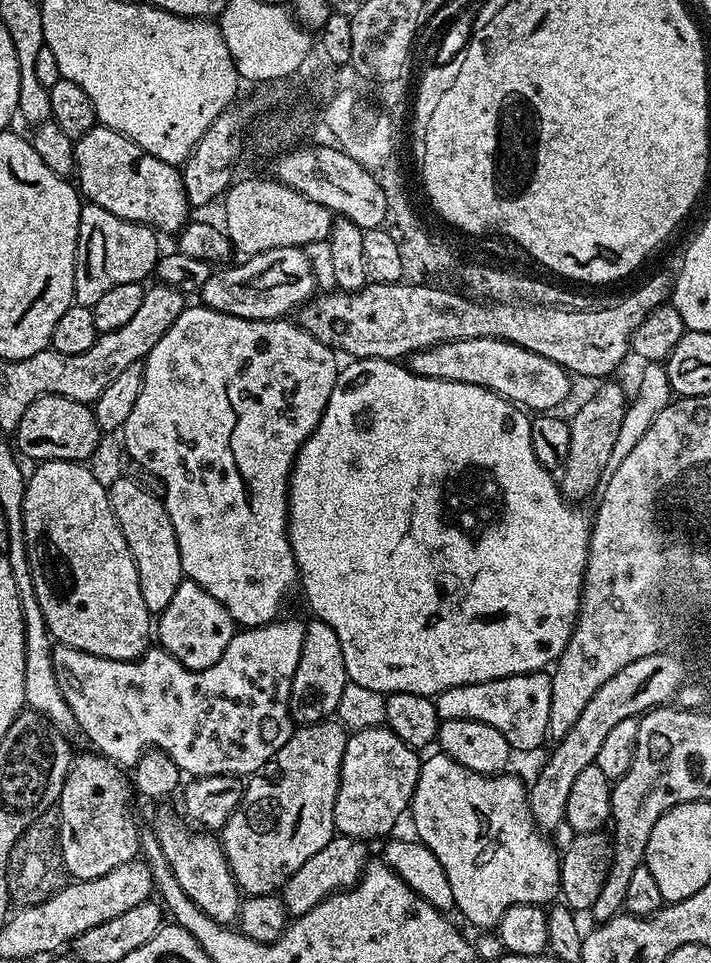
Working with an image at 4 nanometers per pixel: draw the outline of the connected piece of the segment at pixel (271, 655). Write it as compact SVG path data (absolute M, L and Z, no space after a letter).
M277 618L270 624L237 631L236 635L230 638L230 646L226 646L222 658L218 658L218 662L214 662L214 666L210 666L206 670L190 670L186 666L182 666L182 662L178 662L178 658L174 658L165 648L159 646L149 647L142 657L142 662L107 660L101 656L91 656L73 648L60 646L54 652L54 674L58 678L62 698L66 698L66 702L70 702L70 710L74 710L77 729L82 733L82 736L84 732L85 738L93 744L89 745L99 755L106 757L121 769L131 770L135 768L138 758L142 758L145 752L156 749L167 754L178 765L181 773L192 778L197 776L244 778L249 774L261 771L264 765L271 764L275 760L278 750L282 750L282 746L286 746L286 742L292 737L294 731L294 721L288 712L288 699L290 698L291 683L294 682L294 674L298 668L299 654L302 652L305 625L301 622L299 624L296 620L284 619Z

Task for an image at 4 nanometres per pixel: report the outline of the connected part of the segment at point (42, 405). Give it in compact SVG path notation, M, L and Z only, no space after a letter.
M39 396L22 414L14 433L14 448L21 457L29 456L32 462L42 460L78 460L87 461L87 456L92 456L96 452L96 447L100 444L102 433L96 424L95 411L89 405L71 400L65 396Z

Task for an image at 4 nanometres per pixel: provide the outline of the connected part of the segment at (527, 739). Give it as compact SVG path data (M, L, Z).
M541 670L470 686L454 686L435 697L435 702L441 720L470 718L474 722L486 722L486 726L494 726L494 730L502 733L502 738L506 738L508 745L517 753L532 752L543 740L549 739L551 689L551 675Z

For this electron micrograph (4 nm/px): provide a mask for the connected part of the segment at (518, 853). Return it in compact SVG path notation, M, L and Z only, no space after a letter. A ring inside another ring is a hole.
M435 754L429 760L425 759L420 766L418 774L418 782L416 789L412 795L412 803L410 805L410 817L412 816L412 824L416 827L418 840L434 852L434 857L442 864L442 870L446 872L447 881L450 882L455 911L460 911L476 930L492 930L499 925L502 914L510 906L515 904L538 904L547 905L547 900L557 899L560 891L560 862L561 857L558 852L552 849L552 844L547 835L536 827L536 821L531 819L528 814L528 794L526 784L523 784L516 776L508 776L509 774L501 774L498 776L483 776L477 772L468 772L466 766L462 766L458 762L454 762L450 757L443 754Z

